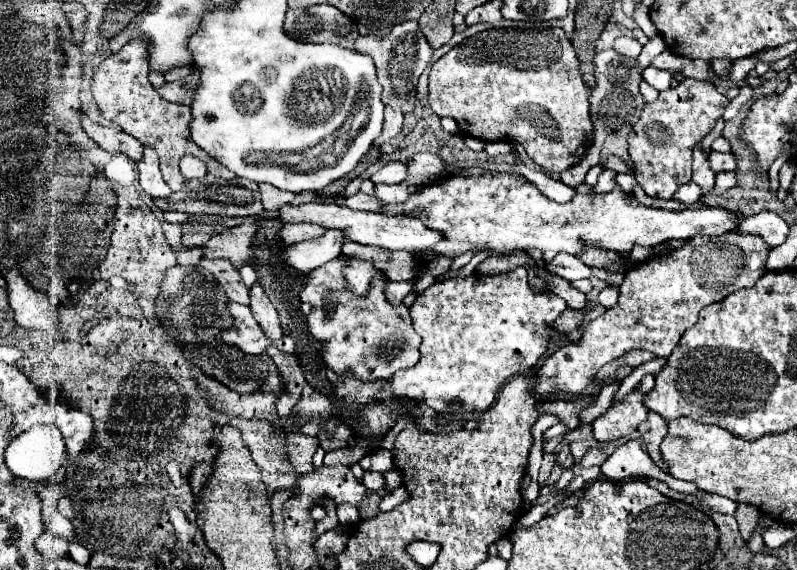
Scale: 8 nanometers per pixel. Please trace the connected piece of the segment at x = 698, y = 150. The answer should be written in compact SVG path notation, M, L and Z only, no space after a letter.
M701 142L693 148L693 182L697 182L703 188L705 194L715 184L715 174L713 174L711 166L709 166L707 152L701 148Z

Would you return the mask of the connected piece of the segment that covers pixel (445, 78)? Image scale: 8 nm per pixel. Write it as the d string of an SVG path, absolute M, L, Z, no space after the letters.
M561 28L487 30L453 46L431 68L429 104L435 114L455 118L463 136L481 138L485 142L505 140L523 144L529 158L549 174L561 174L577 166L593 142L589 90L581 80L575 50Z

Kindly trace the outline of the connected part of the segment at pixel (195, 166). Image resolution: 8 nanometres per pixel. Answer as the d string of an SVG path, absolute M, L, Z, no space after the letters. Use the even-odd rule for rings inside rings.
M185 156L185 158L181 160L181 172L183 172L183 176L187 176L187 180L204 178L206 174L209 174L207 170L205 170L203 161L197 160L195 156Z

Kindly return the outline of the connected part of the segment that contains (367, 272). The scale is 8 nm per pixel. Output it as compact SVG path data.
M351 256L349 266L345 268L345 278L347 278L349 288L353 288L357 294L365 294L367 286L369 286L369 280L373 278L373 272L377 272L373 268L373 264Z

